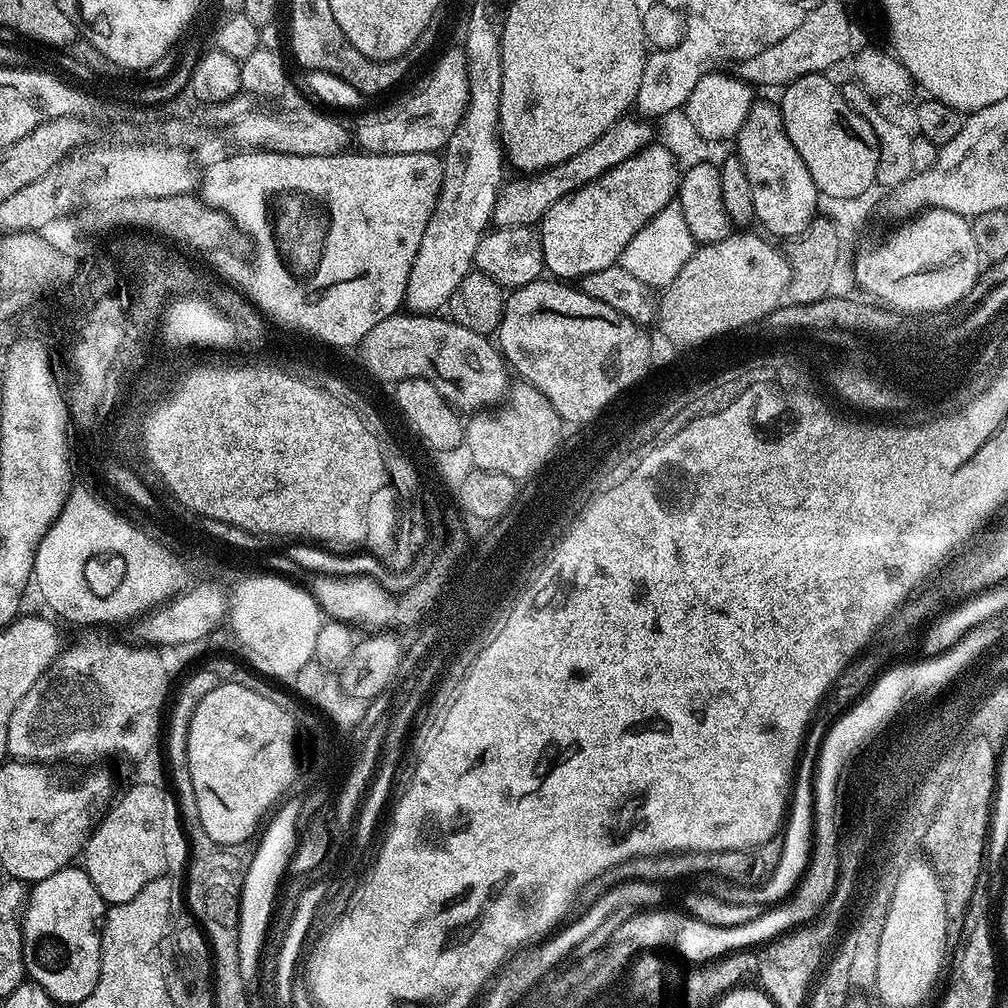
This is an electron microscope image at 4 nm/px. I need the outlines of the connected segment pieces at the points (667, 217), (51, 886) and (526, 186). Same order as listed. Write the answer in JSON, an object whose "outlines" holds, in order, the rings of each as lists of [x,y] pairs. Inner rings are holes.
{"outlines":[[[[673,202],[667,204],[650,222],[646,222],[646,226],[642,226],[642,230],[634,234],[634,238],[630,238],[626,250],[622,250],[618,263],[646,287],[662,290],[670,286],[670,282],[674,282],[678,270],[682,270],[682,266],[690,262],[697,247],[696,239],[690,234],[690,228],[686,226],[686,218],[682,218],[679,203]]],[[[83,867],[63,868],[50,874],[50,878],[42,878],[31,885],[20,922],[24,970],[27,979],[42,986],[42,990],[46,990],[46,994],[52,997],[57,1005],[79,1006],[83,1000],[90,998],[90,990],[94,990],[100,973],[100,929],[105,911],[104,899],[98,894],[98,890],[94,890],[94,882],[90,882]]],[[[625,118],[614,122],[614,126],[610,126],[610,130],[606,130],[606,134],[602,134],[602,138],[594,138],[594,142],[590,142],[590,146],[586,146],[586,150],[578,150],[578,154],[566,158],[566,162],[551,164],[542,172],[524,174],[516,178],[520,180],[509,179],[501,184],[496,193],[492,224],[496,228],[532,228],[539,225],[546,210],[550,210],[550,206],[554,206],[554,202],[571,196],[579,188],[594,182],[614,166],[626,162],[626,158],[647,148],[654,140],[653,125],[640,118],[632,119]]]]}

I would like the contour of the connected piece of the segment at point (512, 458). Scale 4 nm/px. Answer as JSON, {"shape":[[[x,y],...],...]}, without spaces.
{"shape":[[[513,383],[511,394],[512,401],[509,404],[504,402],[491,410],[481,410],[467,417],[464,444],[475,467],[490,470],[494,474],[506,474],[511,480],[524,482],[527,476],[527,480],[535,477],[543,468],[552,444],[560,443],[560,416],[534,384]]]}

